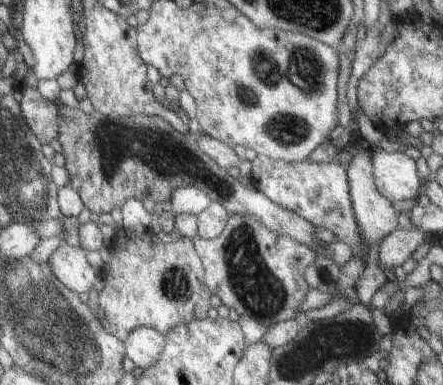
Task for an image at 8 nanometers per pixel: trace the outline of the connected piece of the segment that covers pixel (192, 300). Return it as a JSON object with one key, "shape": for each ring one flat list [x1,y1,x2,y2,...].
{"shape":[[152,228,146,231,115,232,109,246,111,260,100,276,106,287,98,293,98,311,96,316,105,330,124,341,132,330,139,327,153,328,161,334,180,324,207,317,211,304,207,302,213,292,203,285,204,268,197,256,193,240,181,237,175,242,163,242]]}

